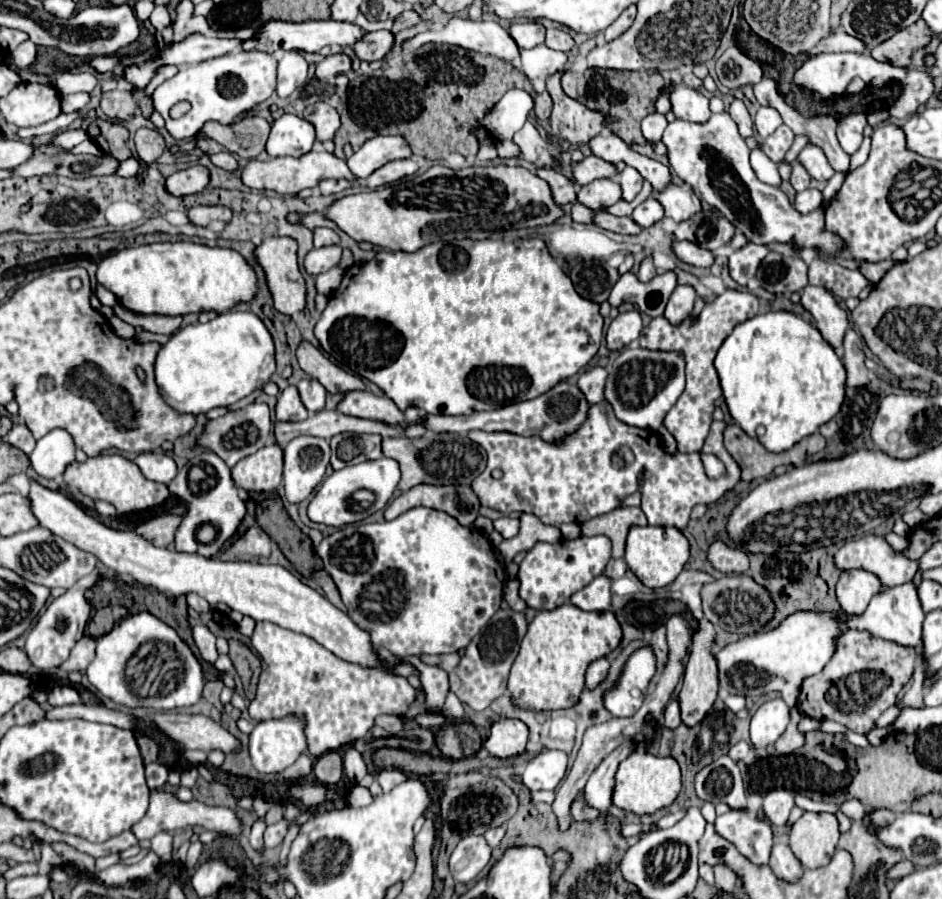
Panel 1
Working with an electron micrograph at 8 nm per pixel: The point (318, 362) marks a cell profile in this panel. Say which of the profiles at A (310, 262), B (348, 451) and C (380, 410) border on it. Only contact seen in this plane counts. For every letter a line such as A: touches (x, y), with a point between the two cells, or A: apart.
A: apart
B: apart
C: touches (354, 390)

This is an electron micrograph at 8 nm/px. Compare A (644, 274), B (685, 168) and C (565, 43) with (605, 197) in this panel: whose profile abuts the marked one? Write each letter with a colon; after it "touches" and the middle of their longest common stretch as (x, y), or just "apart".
A: apart
B: apart
C: apart

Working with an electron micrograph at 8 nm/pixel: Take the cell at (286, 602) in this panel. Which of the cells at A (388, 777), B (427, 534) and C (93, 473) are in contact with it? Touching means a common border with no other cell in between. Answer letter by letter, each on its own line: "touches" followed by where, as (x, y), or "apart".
A: apart
B: touches (361, 628)
C: touches (76, 502)

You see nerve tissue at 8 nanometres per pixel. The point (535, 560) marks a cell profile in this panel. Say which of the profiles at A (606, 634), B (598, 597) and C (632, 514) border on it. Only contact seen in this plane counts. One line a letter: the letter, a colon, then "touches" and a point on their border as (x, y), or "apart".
A: touches (553, 608)
B: touches (585, 585)
C: touches (605, 536)

